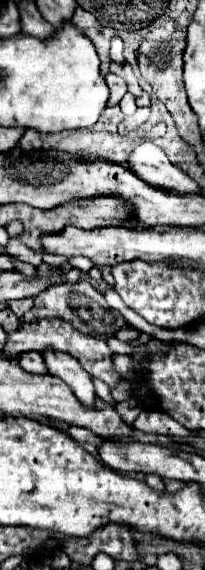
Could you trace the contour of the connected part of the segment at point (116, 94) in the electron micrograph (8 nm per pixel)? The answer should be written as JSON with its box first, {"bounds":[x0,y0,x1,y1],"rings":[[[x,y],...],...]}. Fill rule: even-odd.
{"bounds":[105,73,128,107],"rings":[[[108,73],[105,76],[105,81],[110,91],[107,106],[112,107],[118,105],[125,95],[125,91],[128,92],[124,79],[114,73]]]}

